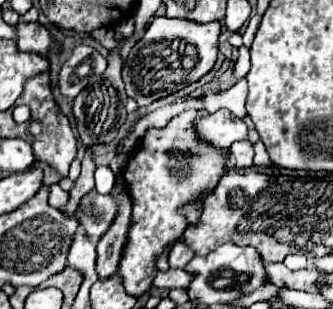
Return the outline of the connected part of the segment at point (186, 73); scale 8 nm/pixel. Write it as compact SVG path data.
M153 16L145 36L131 48L123 66L123 82L127 96L135 98L135 102L143 108L153 100L173 94L199 80L213 68L217 60L219 34L221 22L217 20L203 24L181 18Z

